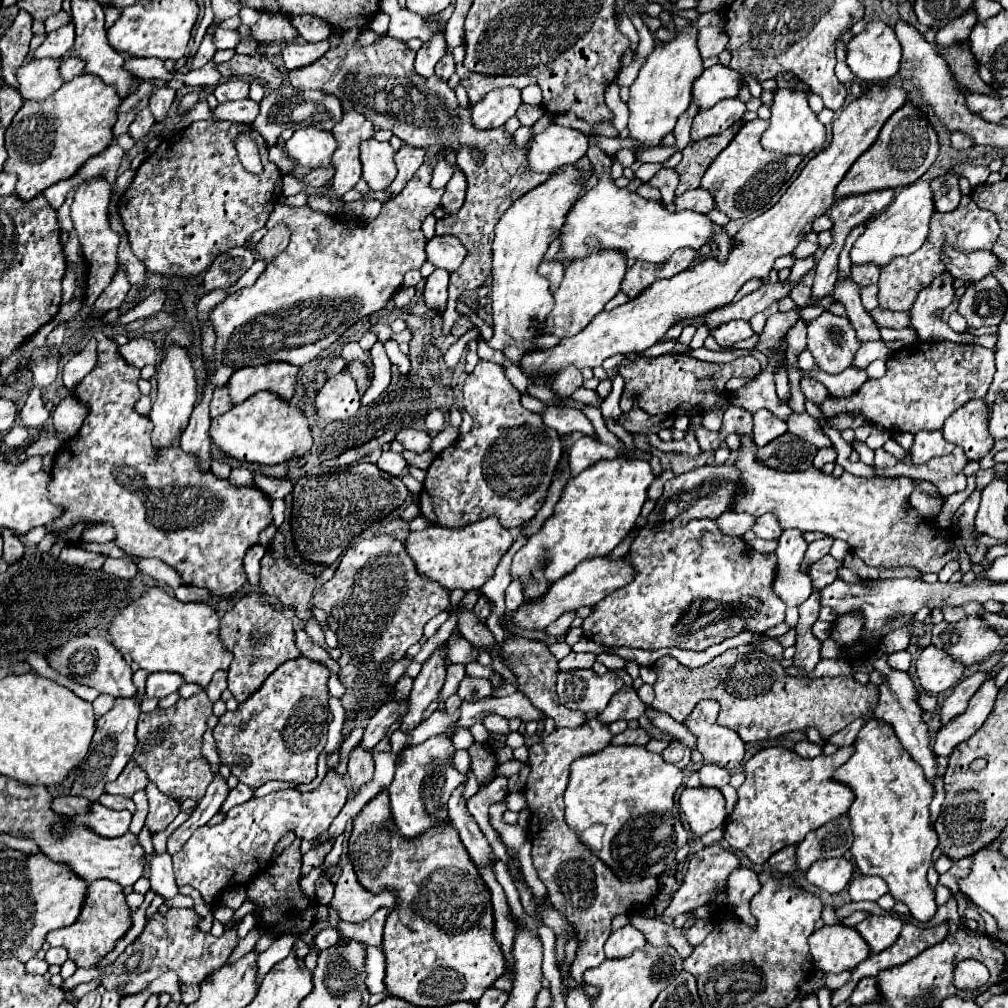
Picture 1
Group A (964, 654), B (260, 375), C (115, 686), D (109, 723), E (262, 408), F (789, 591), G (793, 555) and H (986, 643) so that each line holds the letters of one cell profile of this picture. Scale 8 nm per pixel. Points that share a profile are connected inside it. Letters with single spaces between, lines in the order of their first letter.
A H
B
C
D
E
F G

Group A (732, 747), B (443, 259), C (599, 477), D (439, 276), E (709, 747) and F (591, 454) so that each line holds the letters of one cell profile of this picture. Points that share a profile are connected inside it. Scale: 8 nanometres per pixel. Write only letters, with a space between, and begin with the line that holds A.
A E
B
C
D
F

